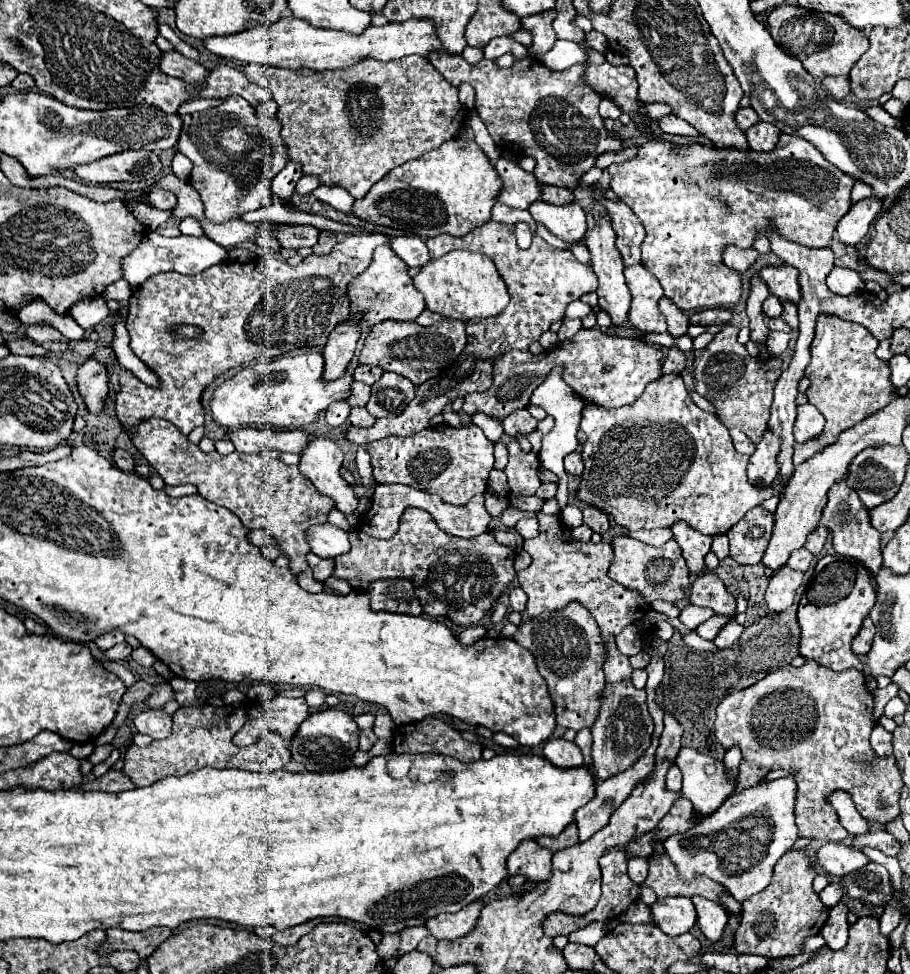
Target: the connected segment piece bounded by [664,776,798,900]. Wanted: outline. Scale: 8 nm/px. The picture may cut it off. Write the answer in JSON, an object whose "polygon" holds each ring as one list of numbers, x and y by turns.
{"polygon":[[792,776,746,788,730,796,718,812,700,820,694,828,670,836,664,848,678,876,682,876,682,880,708,876,732,892,736,900,746,900,762,892,772,878,774,864,798,838,798,828,794,824,794,794,796,782]]}

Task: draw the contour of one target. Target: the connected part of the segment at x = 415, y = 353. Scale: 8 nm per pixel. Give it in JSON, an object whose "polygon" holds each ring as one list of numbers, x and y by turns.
{"polygon":[[386,320,378,326,374,326,364,340,364,348,360,352,360,364,378,366,388,372,398,372,400,376,406,376,414,386,420,386,422,382,430,380,430,376,436,376,442,372,442,368,450,366,466,346,466,332,462,320,440,320,438,324,432,324,428,328,416,324,416,322,396,322]]}

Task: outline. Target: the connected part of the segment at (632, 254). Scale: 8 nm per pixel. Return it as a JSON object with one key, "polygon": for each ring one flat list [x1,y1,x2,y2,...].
{"polygon":[[598,196,598,200,608,210,614,232,618,236,618,250,624,258,624,264,630,266,640,262,640,244,644,240,644,226,640,224,638,216,624,202,614,202,602,196]]}

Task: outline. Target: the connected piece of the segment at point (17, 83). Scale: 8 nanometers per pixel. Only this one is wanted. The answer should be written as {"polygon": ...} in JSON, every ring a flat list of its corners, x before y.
{"polygon":[[18,74,16,80,12,82,12,88,18,90,18,92,24,92,24,90,32,90,34,88,34,78,30,74]]}

